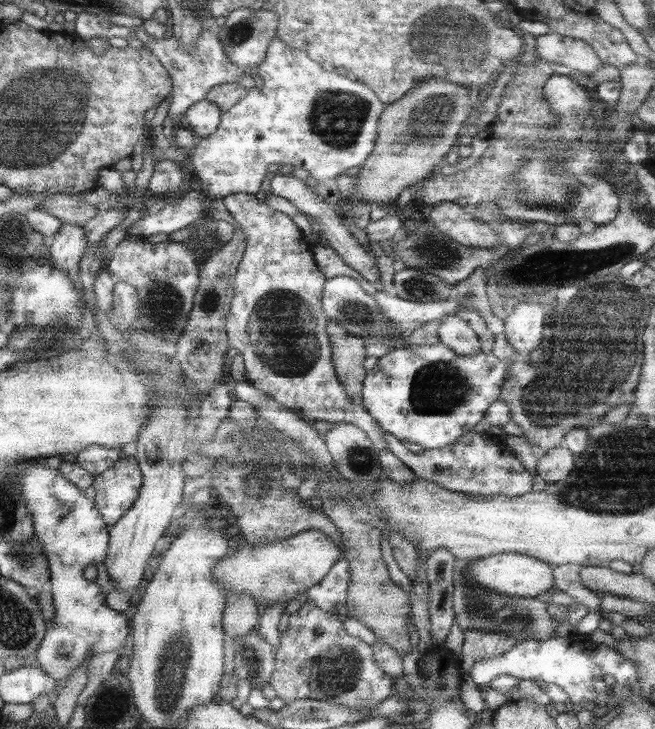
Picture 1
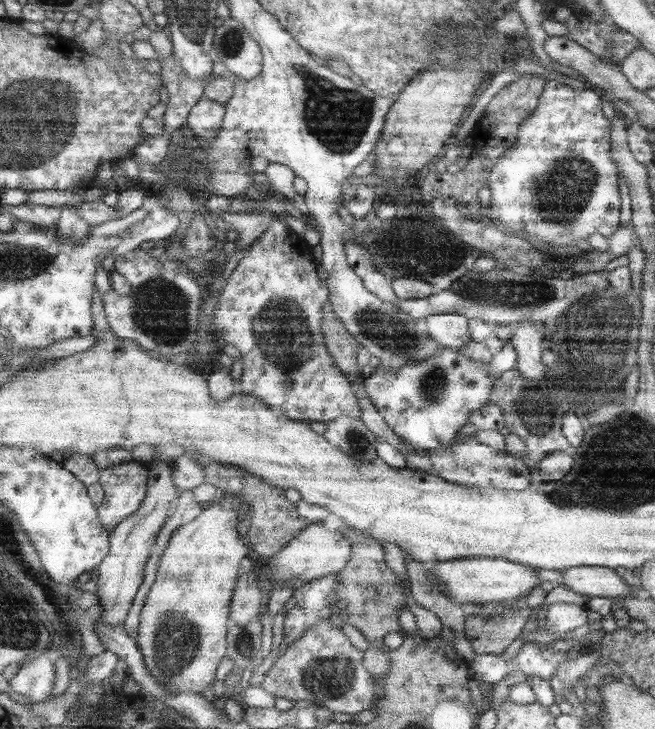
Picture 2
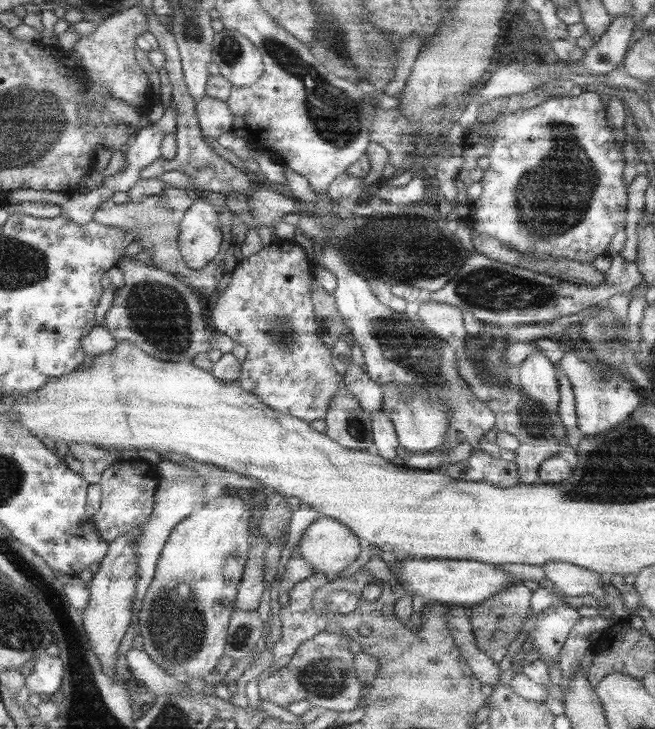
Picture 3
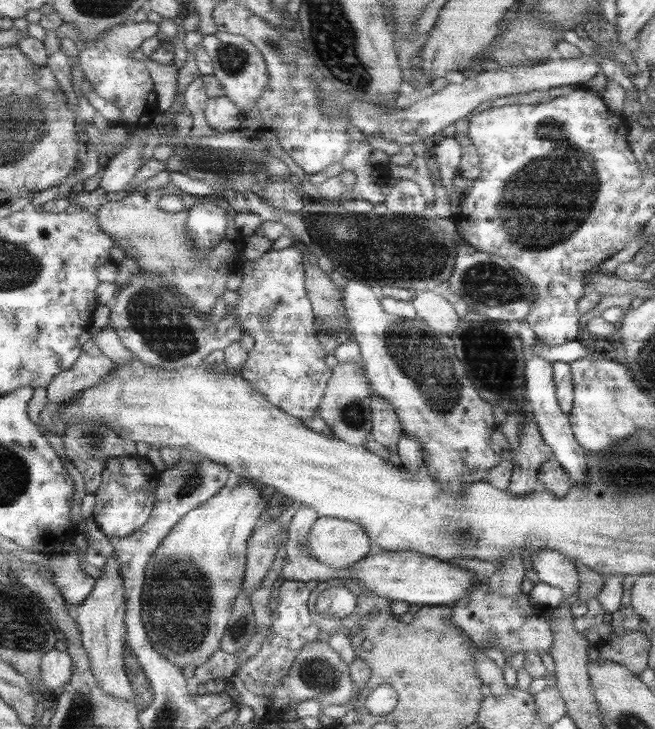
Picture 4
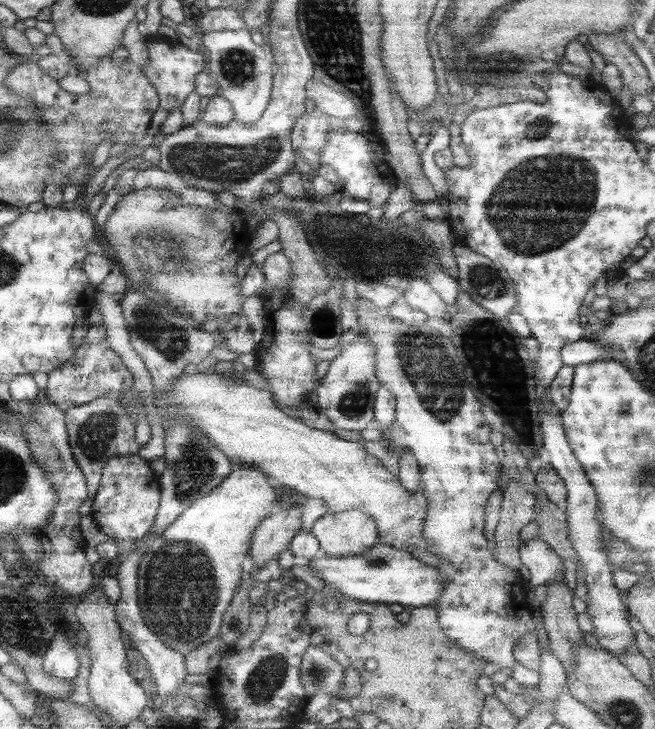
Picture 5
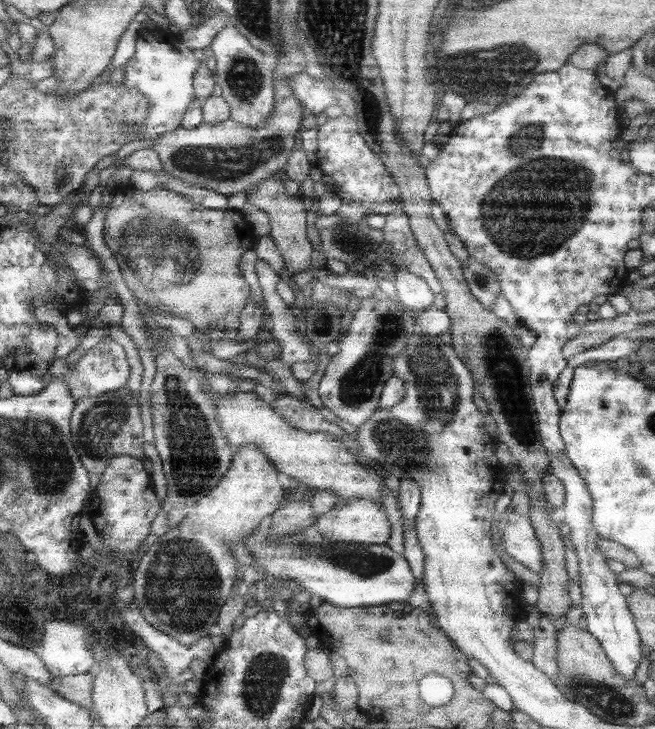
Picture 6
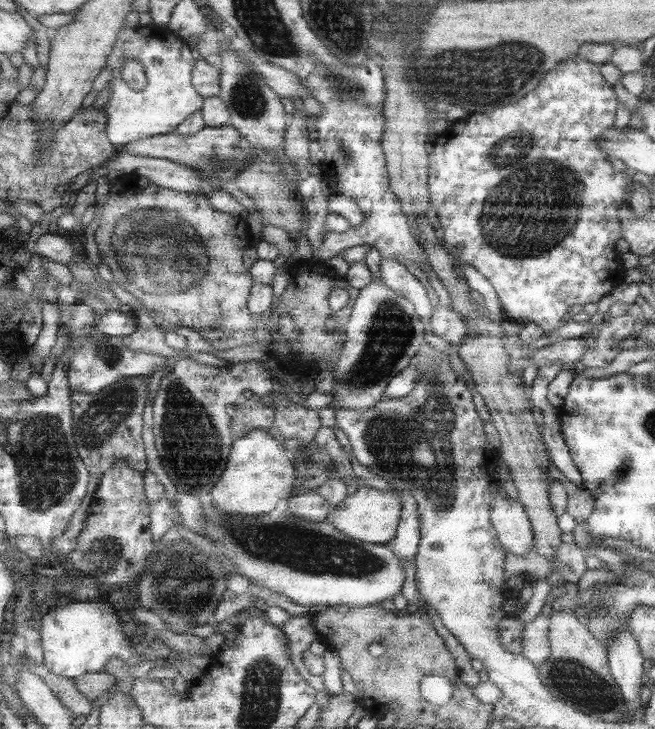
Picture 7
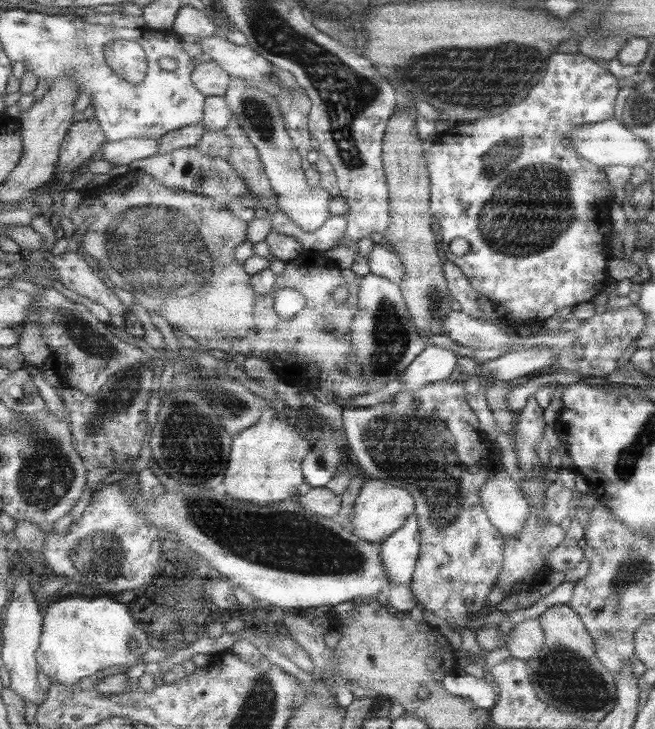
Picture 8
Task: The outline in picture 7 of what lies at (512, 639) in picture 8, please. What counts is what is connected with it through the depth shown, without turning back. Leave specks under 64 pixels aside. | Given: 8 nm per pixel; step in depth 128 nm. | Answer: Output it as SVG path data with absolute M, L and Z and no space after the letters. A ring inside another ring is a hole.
M543 611L537 614L534 621L524 624L521 630L520 655L535 667L543 664L549 655L548 626L548 611Z

